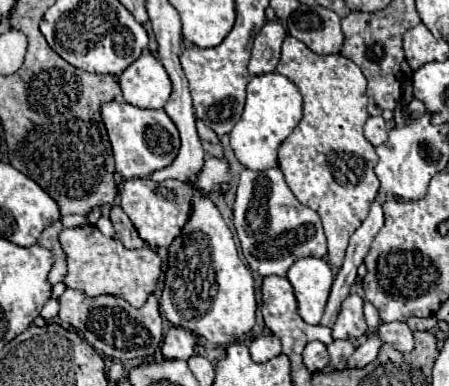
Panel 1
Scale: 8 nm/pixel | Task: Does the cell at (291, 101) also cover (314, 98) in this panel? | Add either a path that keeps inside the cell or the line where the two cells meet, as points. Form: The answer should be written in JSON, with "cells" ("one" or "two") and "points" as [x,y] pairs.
{"cells":"two","points":[[276,71],[285,76],[285,78],[289,78],[297,86],[304,102],[303,119],[295,126],[293,133],[278,149],[278,167]]}

